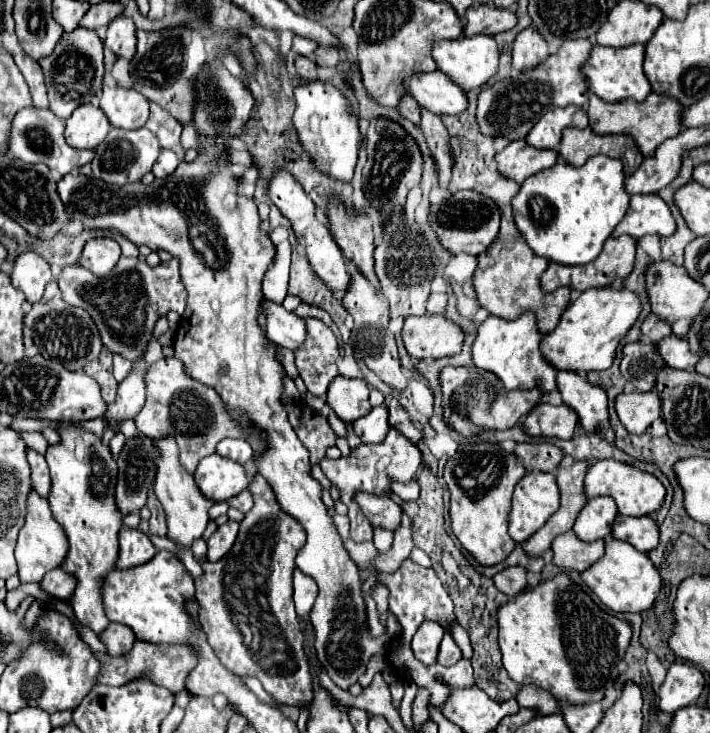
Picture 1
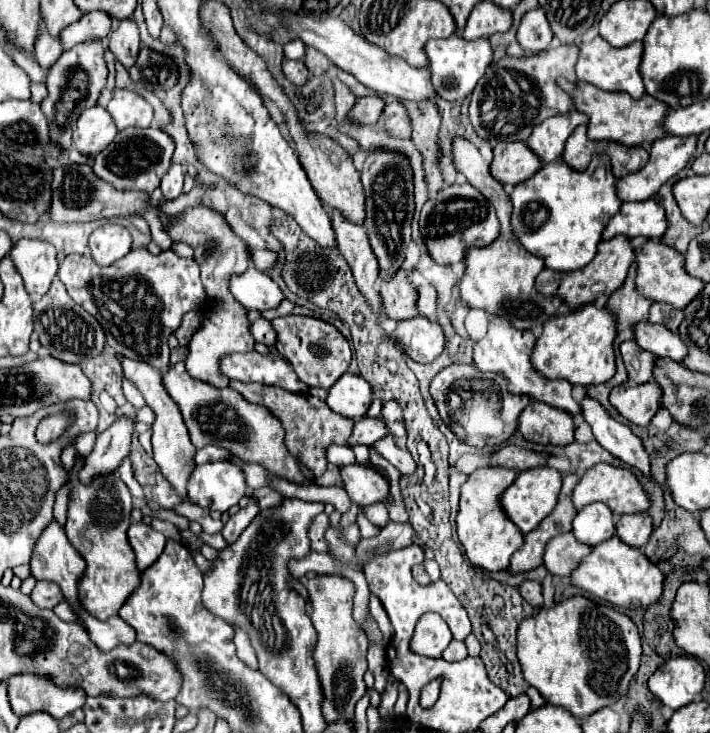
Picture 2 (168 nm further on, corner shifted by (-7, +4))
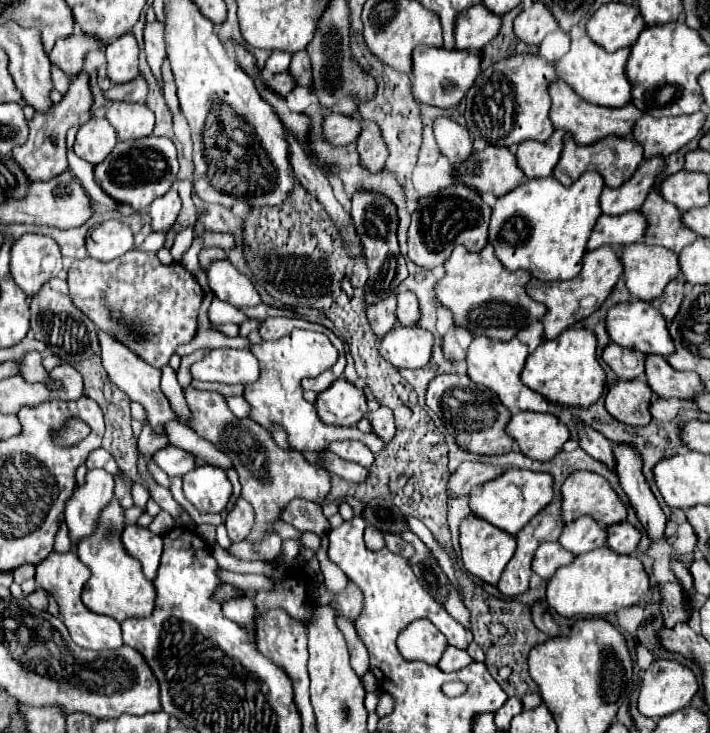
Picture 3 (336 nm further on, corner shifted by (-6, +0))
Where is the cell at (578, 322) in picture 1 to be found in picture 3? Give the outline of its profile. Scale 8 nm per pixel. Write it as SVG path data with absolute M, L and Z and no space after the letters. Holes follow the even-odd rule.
M584 327L566 329L554 341L542 341L540 347L526 359L520 381L540 393L548 403L562 407L590 407L604 391L606 373L596 361L596 335Z

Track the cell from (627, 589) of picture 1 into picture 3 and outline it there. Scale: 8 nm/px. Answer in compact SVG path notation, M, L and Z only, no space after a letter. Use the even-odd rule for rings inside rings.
M594 549L590 553L574 557L570 565L560 567L546 585L546 603L560 617L604 617L616 613L624 607L636 605L644 593L648 593L650 583L640 559L632 555L610 553L610 549Z

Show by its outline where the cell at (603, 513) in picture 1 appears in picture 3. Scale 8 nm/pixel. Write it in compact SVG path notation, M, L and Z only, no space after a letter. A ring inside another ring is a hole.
M580 517L564 525L558 543L572 555L582 555L606 545L606 527L598 525L592 517Z

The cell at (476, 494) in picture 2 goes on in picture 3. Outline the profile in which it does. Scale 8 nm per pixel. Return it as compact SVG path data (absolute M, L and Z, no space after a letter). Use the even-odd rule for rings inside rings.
M468 515L460 525L460 549L462 549L464 569L470 575L474 575L490 585L496 585L504 567L508 565L508 561L512 559L512 555L516 551L516 537L508 535L506 531L500 531L498 527L490 525L488 521L482 521L482 519Z

